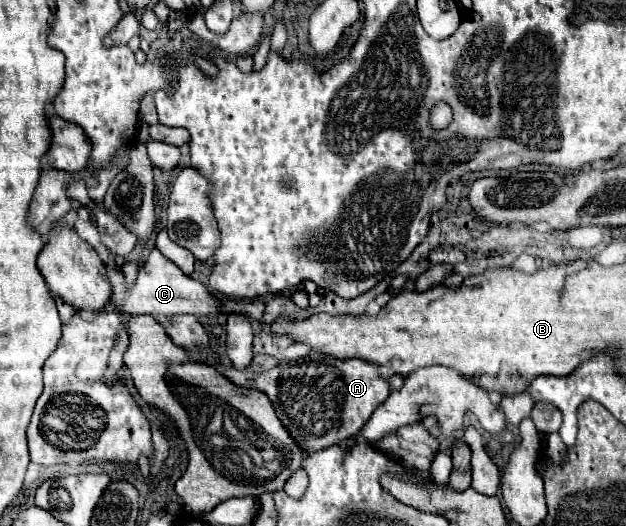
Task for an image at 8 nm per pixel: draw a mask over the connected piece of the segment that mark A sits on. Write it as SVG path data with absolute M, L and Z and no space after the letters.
M309 355L295 363L277 365L263 373L237 369L219 361L213 365L235 385L255 387L263 391L271 399L283 427L305 453L321 451L357 435L369 421L371 413L389 397L391 391L387 379L379 373L379 369L359 359L331 361L327 357Z

